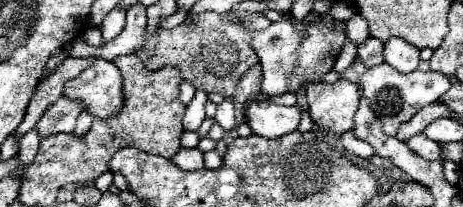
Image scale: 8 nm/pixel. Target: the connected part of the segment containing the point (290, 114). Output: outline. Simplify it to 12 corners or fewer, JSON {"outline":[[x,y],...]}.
{"outline":[[306,96],[296,106],[252,102],[246,122],[254,134],[280,138],[298,128]]}

